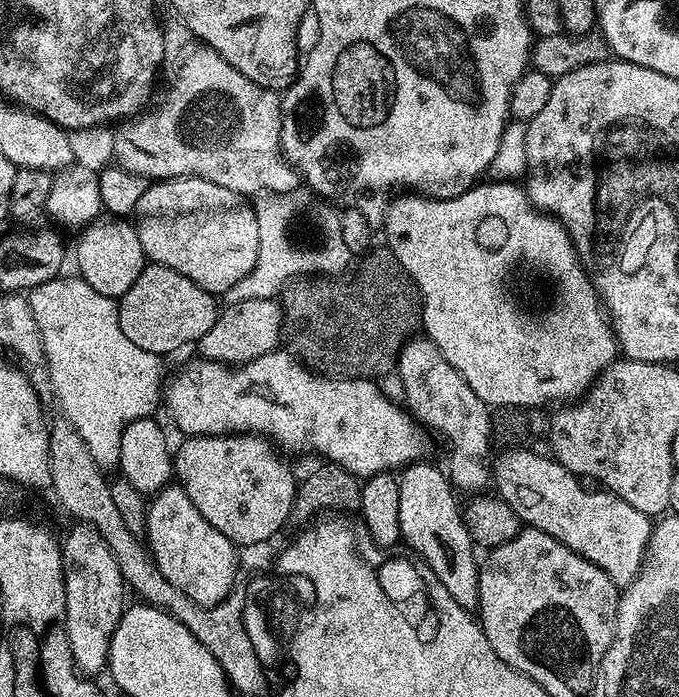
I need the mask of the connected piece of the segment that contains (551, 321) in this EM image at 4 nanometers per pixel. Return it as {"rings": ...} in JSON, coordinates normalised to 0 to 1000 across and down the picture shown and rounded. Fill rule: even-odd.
{"rings":[[[723,261],[708,263],[707,298],[677,298],[679,288],[638,287],[635,281],[617,278],[589,278],[571,294],[571,304],[566,308],[563,329],[568,343],[568,354],[586,370],[586,376],[602,390],[604,399],[613,403],[619,426],[624,430],[623,475],[629,486],[638,488],[651,502],[657,519],[686,542],[692,560],[710,571],[710,577],[720,582],[739,585],[770,585],[785,588],[800,580],[817,581],[820,577],[847,577],[872,555],[872,549],[884,541],[890,529],[901,524],[909,515],[910,495],[907,479],[901,475],[901,466],[891,449],[884,426],[878,422],[878,413],[872,409],[854,372],[848,369],[848,360],[842,352],[842,343],[828,326],[823,316],[811,307],[803,307],[794,298],[785,296],[776,274],[760,261]]]}

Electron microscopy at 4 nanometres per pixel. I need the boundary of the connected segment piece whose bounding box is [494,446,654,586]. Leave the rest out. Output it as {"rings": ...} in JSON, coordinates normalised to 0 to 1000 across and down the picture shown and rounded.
{"rings":[[[760,640],[742,646],[728,660],[728,700],[738,717],[763,737],[767,753],[791,758],[810,772],[832,780],[857,801],[875,806],[909,841],[922,841],[940,822],[948,806],[948,792],[954,788],[954,773],[960,770],[962,747],[951,737],[934,732],[928,720],[916,720],[916,714],[901,710],[894,703],[870,706],[844,677],[834,674],[811,653],[794,654],[789,648],[776,648],[776,641]]]}

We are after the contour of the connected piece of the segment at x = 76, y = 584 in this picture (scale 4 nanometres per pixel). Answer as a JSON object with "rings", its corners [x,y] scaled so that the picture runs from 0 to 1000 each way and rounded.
{"rings":[[[108,750],[100,770],[91,775],[94,799],[94,839],[97,841],[97,910],[106,943],[122,968],[135,973],[140,964],[159,957],[159,934],[168,904],[186,871],[186,839],[174,818],[174,806],[162,792],[162,783],[144,766],[137,752]]]}

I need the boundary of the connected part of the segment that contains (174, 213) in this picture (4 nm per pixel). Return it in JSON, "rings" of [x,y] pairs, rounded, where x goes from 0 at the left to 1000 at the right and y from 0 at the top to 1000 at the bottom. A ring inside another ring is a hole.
{"rings":[[[264,253],[259,258],[219,263],[215,278],[203,288],[197,320],[209,359],[222,377],[262,387],[262,393],[274,393],[280,405],[314,422],[334,422],[374,387],[374,376],[380,376],[380,313],[374,313],[370,291],[345,273],[333,273],[333,267],[303,261],[303,255]]]}

